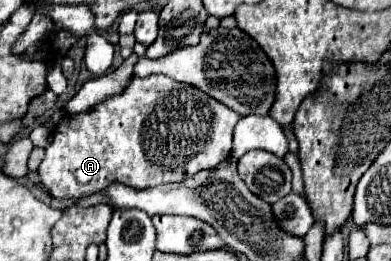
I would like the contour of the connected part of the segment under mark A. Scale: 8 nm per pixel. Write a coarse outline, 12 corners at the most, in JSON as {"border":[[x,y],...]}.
{"border":[[166,75],[62,117],[38,175],[58,199],[182,181],[242,115]]}

